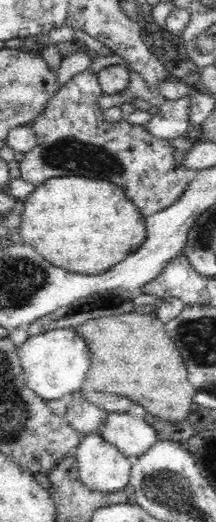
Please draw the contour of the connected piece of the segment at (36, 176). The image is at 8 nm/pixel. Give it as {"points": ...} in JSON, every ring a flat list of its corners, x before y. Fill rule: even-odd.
{"points":[[90,70,82,71,77,75,74,75,64,86,60,87,58,92,50,98,50,102,46,104,46,108,44,108,43,112,30,123,36,133,37,143,30,149,30,152,24,154,24,159,19,162,19,170,21,173,20,177,34,186,40,186,41,184,44,184,46,180,54,177,68,175,78,175,86,178,108,180,120,186,120,188,124,190,124,193,130,197,130,200,134,201,134,204,136,204,136,207,138,207,138,210,140,210,140,213,142,213,145,218,153,216,155,212,160,212,162,209,168,208,168,206,174,204,174,202,182,196,182,192,186,190,186,186,188,186,188,182,190,182,192,175,188,169,184,168,184,165,182,165,180,161,174,158,175,148,170,145,168,139,162,139,154,135,150,135,150,131,146,129,146,125,132,125,126,121,126,118,123,118,118,122,106,121,106,118,104,118,104,109,97,107,96,105,98,98,102,98,102,95,102,87,100,87,97,75,91,73]]}

